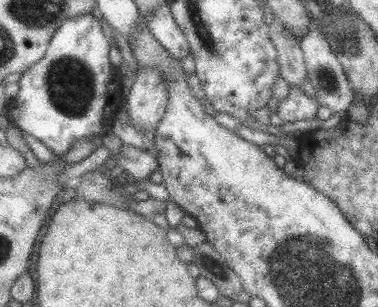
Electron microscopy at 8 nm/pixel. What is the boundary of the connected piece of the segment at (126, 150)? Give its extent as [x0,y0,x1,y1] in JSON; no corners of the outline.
[116,144,159,182]

